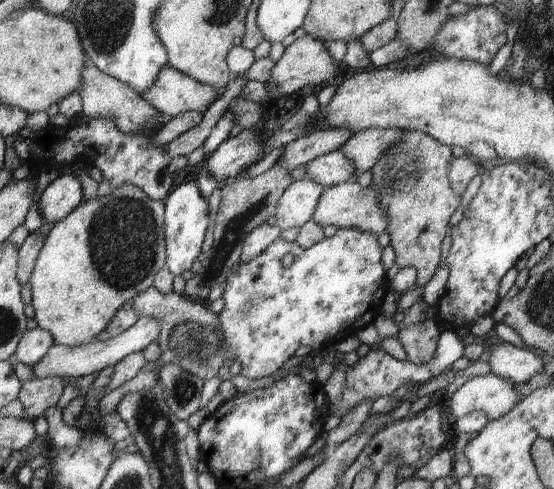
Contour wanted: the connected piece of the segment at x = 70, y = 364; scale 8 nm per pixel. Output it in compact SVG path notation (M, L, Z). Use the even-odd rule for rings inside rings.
M142 316L138 319L138 322L129 328L125 333L120 334L120 336L115 336L114 338L109 338L106 341L92 341L90 344L82 344L80 346L62 346L54 343L46 356L36 364L32 366L34 379L46 378L46 377L60 377L69 378L70 381L80 378L80 376L88 376L94 372L100 372L104 370L106 366L115 366L126 355L132 354L134 352L141 352L148 346L152 344L159 336L160 332L160 322L152 316Z

